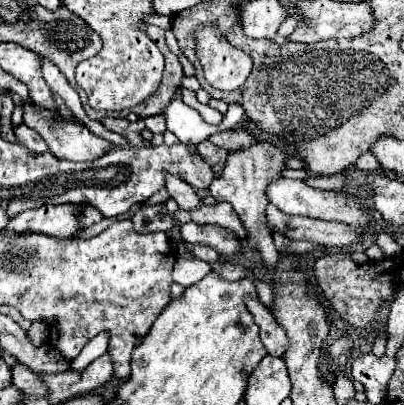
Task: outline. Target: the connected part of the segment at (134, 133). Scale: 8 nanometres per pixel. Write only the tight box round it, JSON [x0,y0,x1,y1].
[102,117,144,147]

